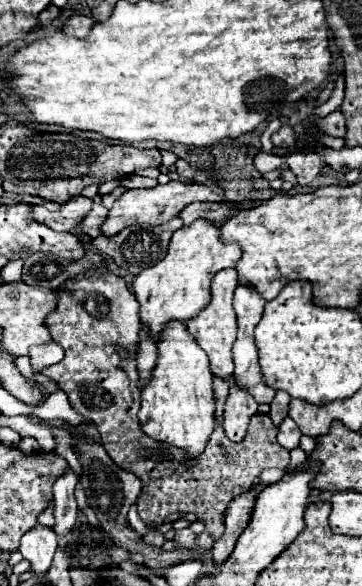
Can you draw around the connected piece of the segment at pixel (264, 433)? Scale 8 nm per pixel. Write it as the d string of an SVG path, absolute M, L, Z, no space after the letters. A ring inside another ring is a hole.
M74 276L72 280L66 280L62 288L56 290L56 310L50 312L44 320L46 328L50 330L52 338L64 348L64 360L60 364L54 364L54 368L46 368L46 376L52 378L60 390L68 394L70 406L82 414L84 418L90 418L104 442L106 452L110 458L124 470L136 474L142 482L142 492L138 496L138 514L140 518L150 524L150 526L160 526L164 516L172 512L194 512L198 518L206 524L206 530L218 540L224 532L224 514L232 498L236 498L242 492L248 492L254 484L254 478L266 468L286 468L290 462L290 454L286 448L282 448L276 442L276 426L268 416L256 414L250 420L248 436L242 444L234 444L226 438L222 426L216 424L214 436L210 438L206 452L194 460L194 468L186 472L182 468L182 456L178 456L178 448L170 448L170 444L154 444L148 436L142 436L142 428L138 424L138 414L140 404L140 388L138 388L139 372L137 369L137 350L139 343L140 326L138 326L138 300L136 296L128 296L128 288L124 280L120 282L118 276L114 278L84 278L78 280L80 276ZM119 351L126 353L126 358L120 358Z

